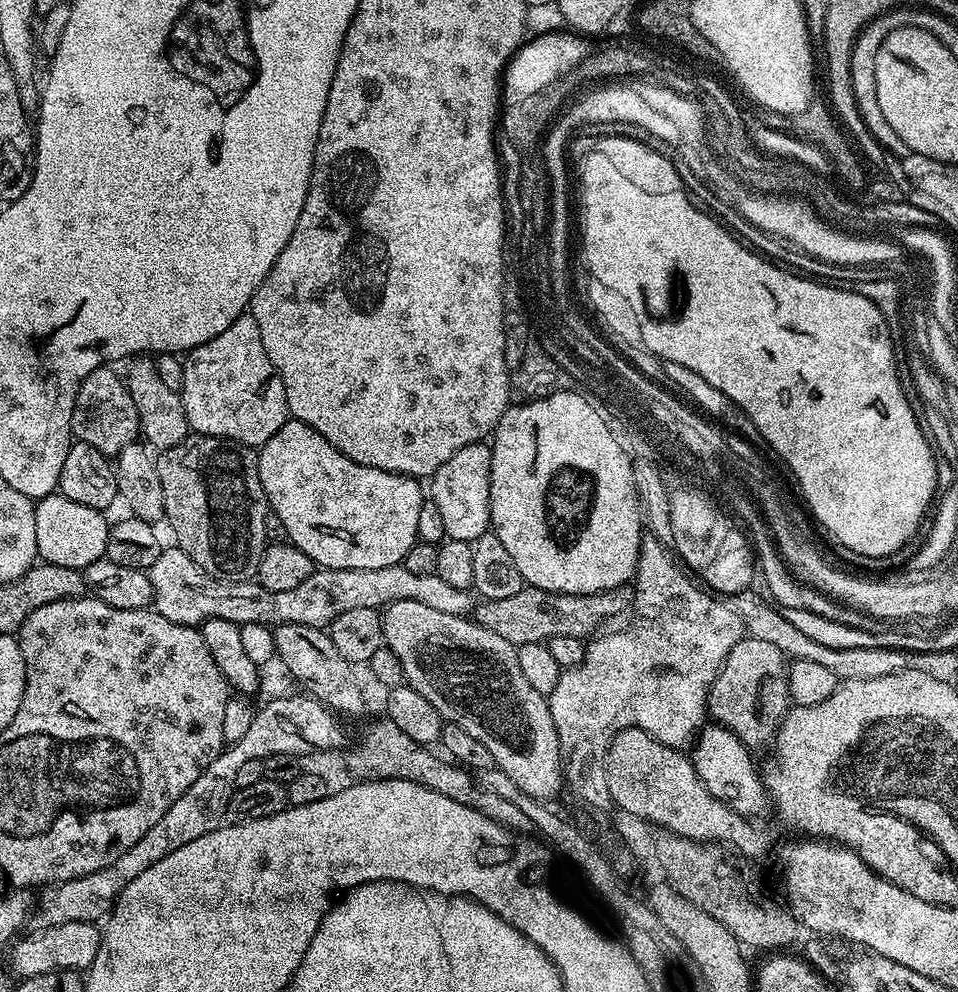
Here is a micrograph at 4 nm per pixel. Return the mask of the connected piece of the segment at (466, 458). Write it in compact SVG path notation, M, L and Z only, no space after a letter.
M481 442L462 446L458 454L453 454L447 462L442 462L438 470L431 476L432 492L430 488L430 499L438 511L442 513L444 525L446 525L446 537L449 540L477 540L483 532L489 531L492 523L490 514L490 462L492 461L492 450L487 443Z

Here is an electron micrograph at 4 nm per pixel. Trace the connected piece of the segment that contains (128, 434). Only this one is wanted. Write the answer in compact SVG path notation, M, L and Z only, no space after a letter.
M111 367L95 370L81 382L72 411L72 434L81 444L94 446L102 455L112 458L126 446L137 443L140 436L138 410L128 393L127 383Z

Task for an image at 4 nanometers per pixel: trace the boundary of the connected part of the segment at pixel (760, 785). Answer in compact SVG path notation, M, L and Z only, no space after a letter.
M708 727L699 729L690 748L690 759L702 786L706 786L714 798L733 808L739 816L757 818L764 811L769 811L768 790L758 768L756 772L756 764L752 761L753 753L728 728Z

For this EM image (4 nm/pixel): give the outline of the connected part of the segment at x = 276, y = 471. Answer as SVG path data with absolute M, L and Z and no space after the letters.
M291 418L280 427L278 434L274 434L274 438L270 438L263 444L259 449L258 455L260 458L260 461L258 462L260 481L264 487L264 493L268 495L268 503L271 511L276 512L278 518L282 518L282 526L286 526L288 540L295 544L297 548L302 549L303 552L312 559L313 565L321 568L378 570L382 566L403 564L407 552L411 547L417 544L418 510L422 510L422 506L426 499L425 489L424 492L420 489L421 481L417 479L417 477L400 476L397 472L378 470L374 466L362 466L358 462L346 458L346 454L342 454L334 446L330 446L330 442L326 442L326 438L322 438L322 434L318 434L318 430L306 426L301 420L293 420Z

